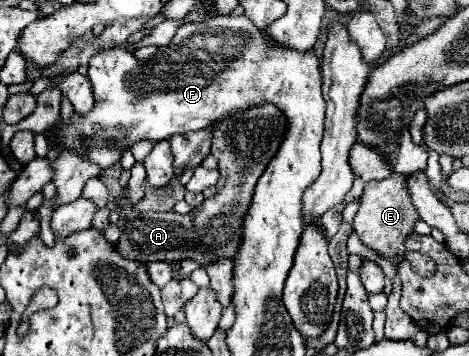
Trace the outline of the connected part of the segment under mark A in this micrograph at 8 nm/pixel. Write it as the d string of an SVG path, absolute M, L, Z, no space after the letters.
M271 104L253 106L219 120L211 134L211 154L219 162L219 182L215 184L217 194L205 198L203 204L193 208L189 214L177 214L173 210L137 212L133 208L115 206L121 228L117 250L141 264L153 260L195 260L201 266L209 266L221 258L233 260L233 256L237 256L237 244L241 244L241 220L245 220L245 212L249 210L255 184L265 172L269 160L275 156L283 140L283 132L285 118Z

